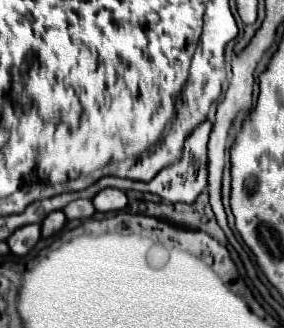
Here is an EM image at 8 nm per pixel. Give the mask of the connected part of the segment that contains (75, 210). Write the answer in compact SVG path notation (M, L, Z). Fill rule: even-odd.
M76 199L72 203L68 203L68 207L62 209L62 213L66 215L66 219L88 219L94 215L94 205L90 199Z

